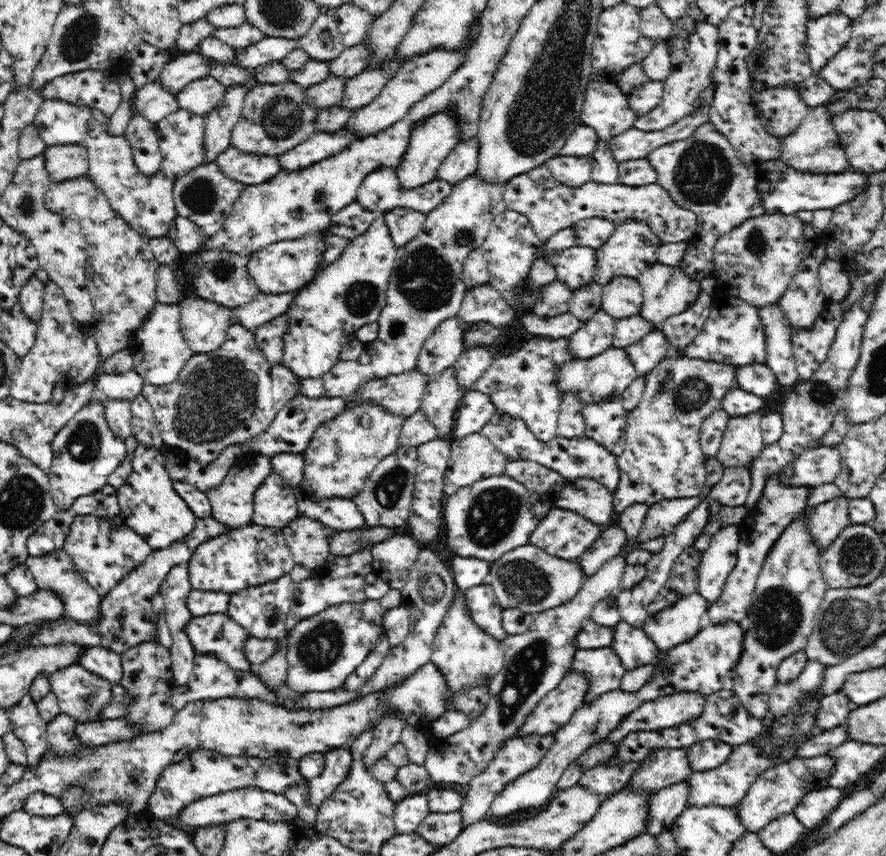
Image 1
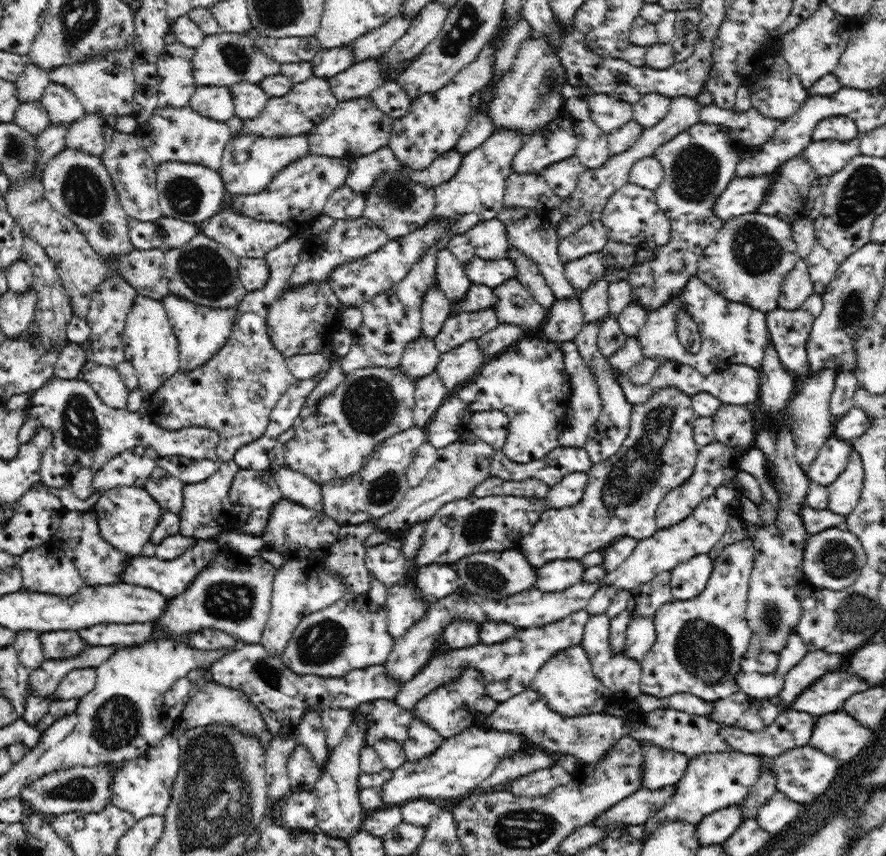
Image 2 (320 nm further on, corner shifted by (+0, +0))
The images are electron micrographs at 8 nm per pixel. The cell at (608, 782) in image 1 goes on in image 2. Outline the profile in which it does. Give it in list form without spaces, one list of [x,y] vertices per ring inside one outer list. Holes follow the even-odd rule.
[[[560,763],[552,768],[535,770],[534,772],[520,776],[510,782],[508,789],[514,796],[544,796],[552,792],[554,788],[565,785],[572,779],[572,774],[568,773]]]

